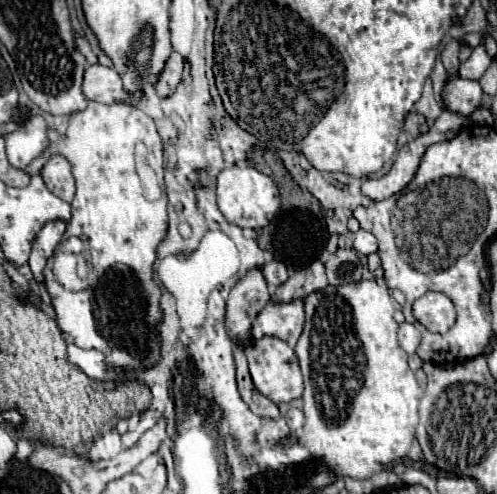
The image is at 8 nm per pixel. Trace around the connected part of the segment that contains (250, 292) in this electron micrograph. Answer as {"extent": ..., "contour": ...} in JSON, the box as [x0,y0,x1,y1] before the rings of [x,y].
{"extent":[226,270,270,346],"contour":[[[250,270],[232,288],[226,304],[226,330],[236,344],[246,346],[252,340],[250,326],[266,302],[270,302],[270,292],[260,270]]]}

